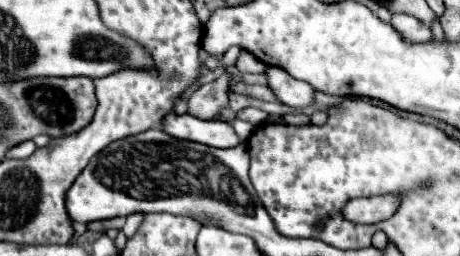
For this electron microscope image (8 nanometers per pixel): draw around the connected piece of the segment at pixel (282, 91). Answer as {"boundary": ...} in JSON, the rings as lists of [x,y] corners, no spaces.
{"boundary":[[[267,66],[265,76],[267,76],[267,86],[273,90],[273,94],[279,102],[293,106],[293,108],[305,108],[313,102],[315,90],[311,86],[307,86],[305,82],[291,78],[285,70]]]}

